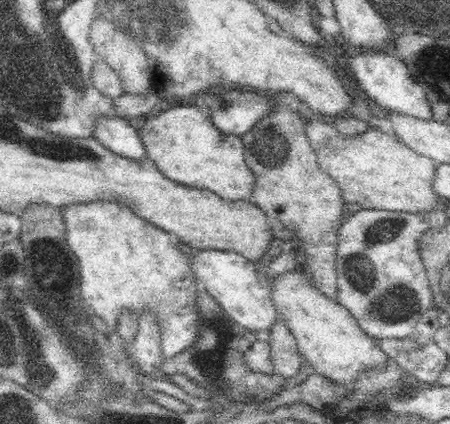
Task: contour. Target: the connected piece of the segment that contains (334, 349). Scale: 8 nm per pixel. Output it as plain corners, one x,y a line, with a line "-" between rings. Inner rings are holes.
287,271
271,285
271,301
277,309
277,319
285,321
287,329
293,333
299,345
301,357
331,383
349,385
365,369
385,369
389,355
375,343
375,337
367,335
349,313
347,307
329,299
315,289
307,271

